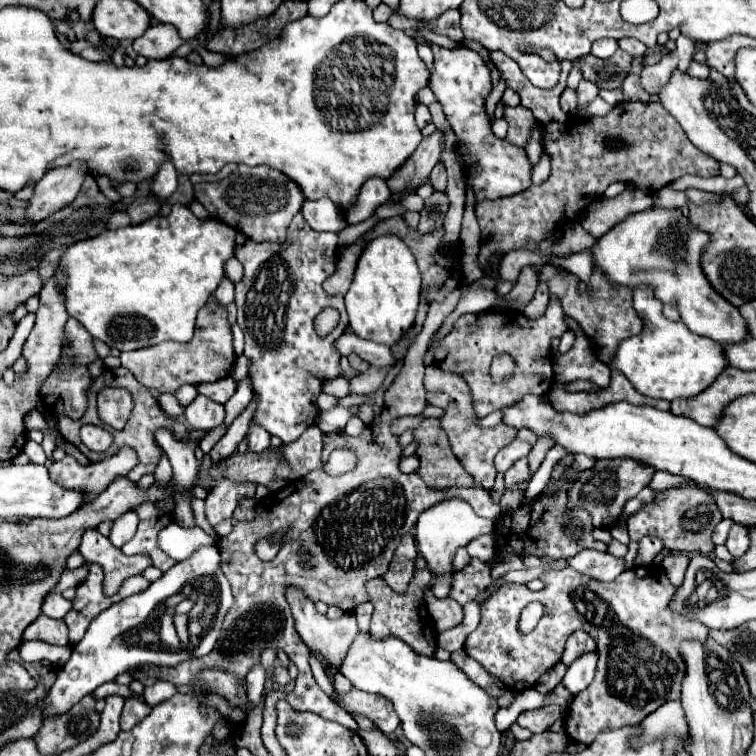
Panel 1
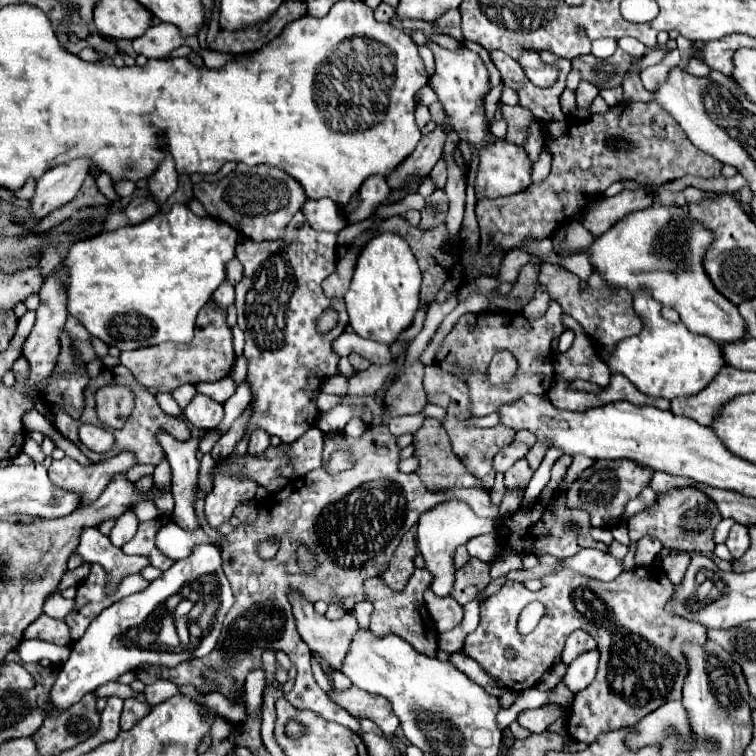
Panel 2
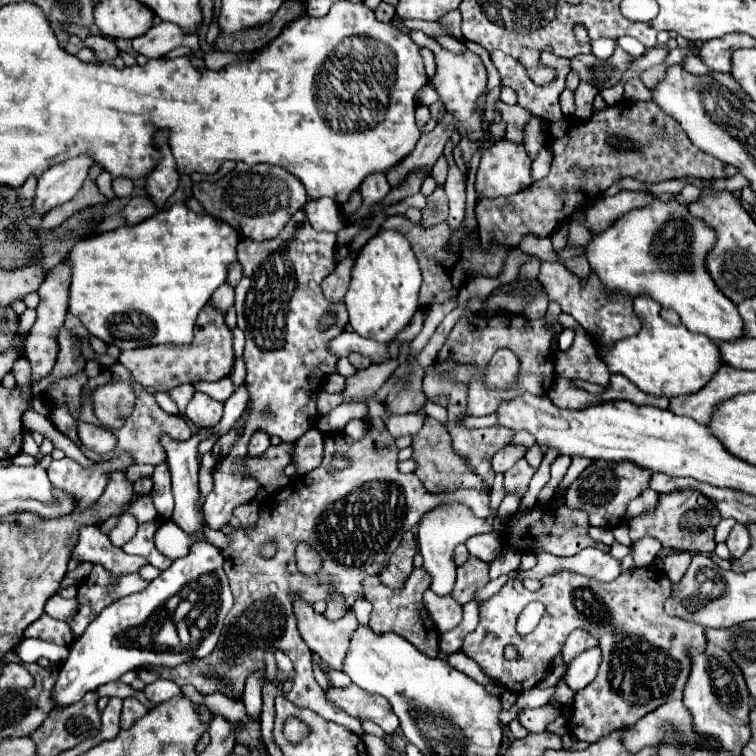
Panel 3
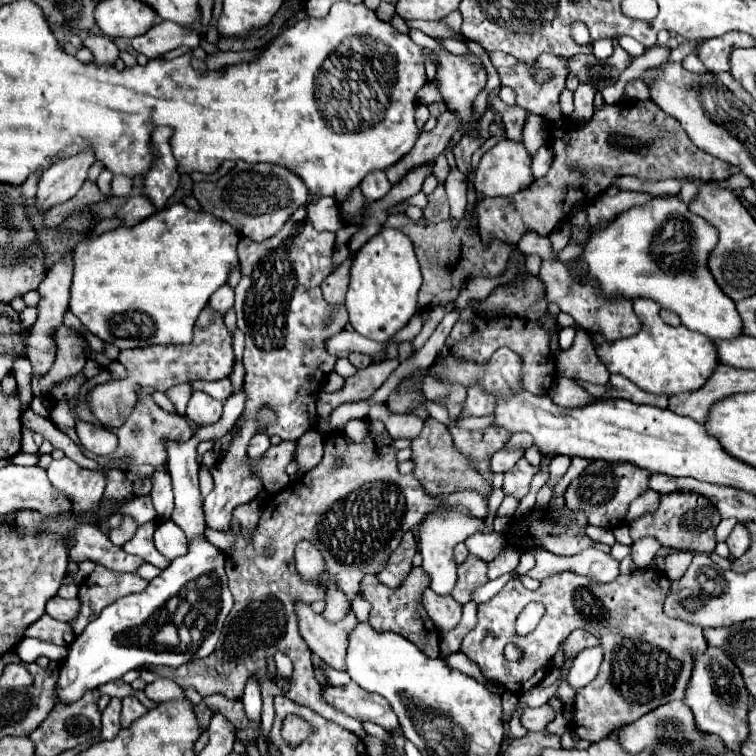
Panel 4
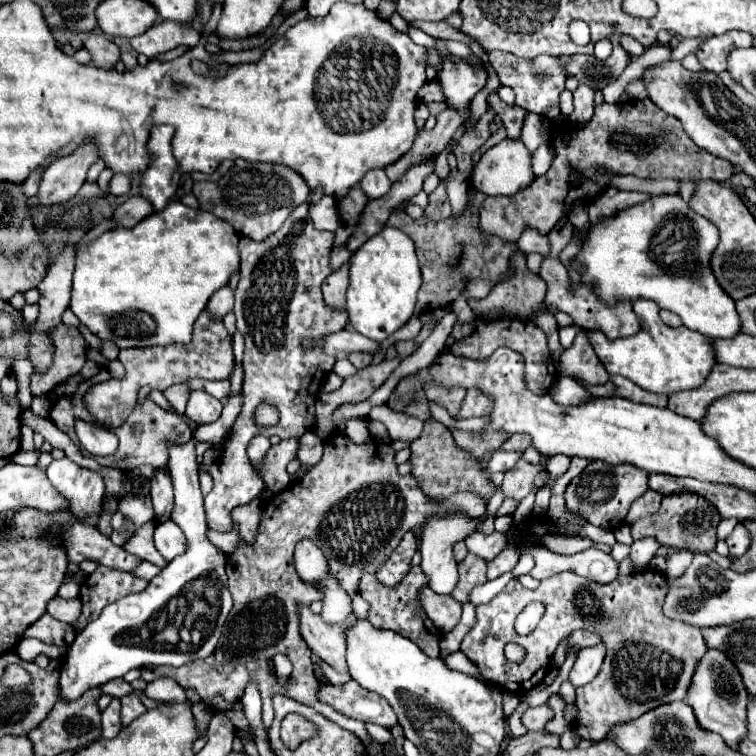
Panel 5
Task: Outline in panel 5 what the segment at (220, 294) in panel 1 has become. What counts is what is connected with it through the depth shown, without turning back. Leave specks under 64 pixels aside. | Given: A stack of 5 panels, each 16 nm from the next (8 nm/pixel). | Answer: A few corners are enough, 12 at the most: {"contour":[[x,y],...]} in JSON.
{"contour":[[220,288],[206,310],[222,320],[232,310],[234,292]]}

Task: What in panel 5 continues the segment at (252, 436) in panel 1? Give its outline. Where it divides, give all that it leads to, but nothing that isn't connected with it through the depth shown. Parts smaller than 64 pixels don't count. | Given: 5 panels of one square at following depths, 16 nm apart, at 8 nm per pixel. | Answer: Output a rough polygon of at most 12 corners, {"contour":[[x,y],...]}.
{"contour":[[254,436],[248,444],[248,458],[256,470],[262,468],[270,440]]}

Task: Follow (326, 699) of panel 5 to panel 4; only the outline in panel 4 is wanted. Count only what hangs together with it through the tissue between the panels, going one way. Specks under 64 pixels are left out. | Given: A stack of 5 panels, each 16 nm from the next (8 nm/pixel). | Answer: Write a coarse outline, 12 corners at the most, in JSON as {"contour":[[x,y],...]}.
{"contour":[[356,682],[328,684],[322,696],[336,710],[388,732],[398,726],[388,700]]}

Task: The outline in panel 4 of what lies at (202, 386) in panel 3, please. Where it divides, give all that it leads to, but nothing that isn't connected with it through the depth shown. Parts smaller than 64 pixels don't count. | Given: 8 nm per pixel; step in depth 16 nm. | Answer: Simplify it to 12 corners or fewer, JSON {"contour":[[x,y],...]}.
{"contour":[[190,380],[192,390],[226,400],[232,392],[230,380]]}

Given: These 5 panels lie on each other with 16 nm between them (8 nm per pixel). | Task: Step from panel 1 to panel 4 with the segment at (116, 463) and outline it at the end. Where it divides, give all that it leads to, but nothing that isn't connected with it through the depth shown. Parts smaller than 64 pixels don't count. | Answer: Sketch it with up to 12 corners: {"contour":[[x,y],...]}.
{"contour":[[70,458],[52,460],[52,486],[72,500],[74,514],[88,514],[104,492],[98,470]]}

